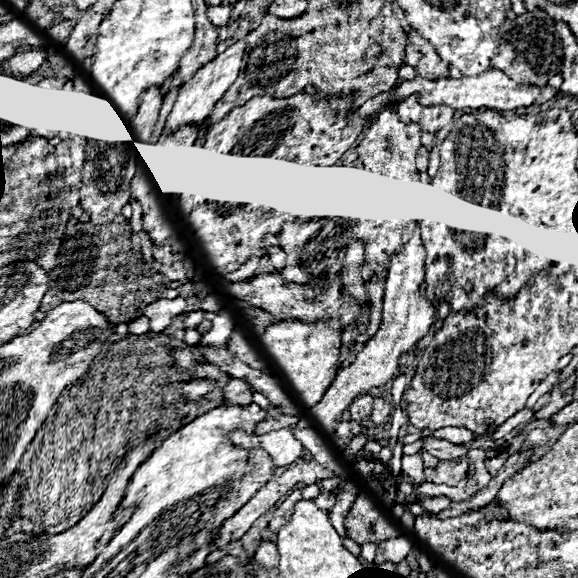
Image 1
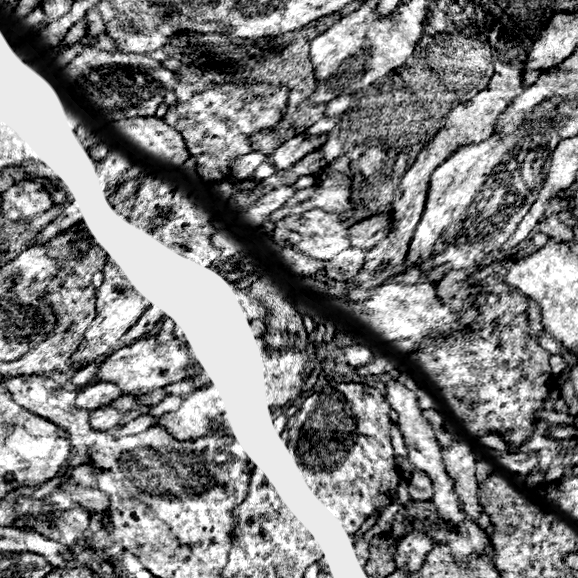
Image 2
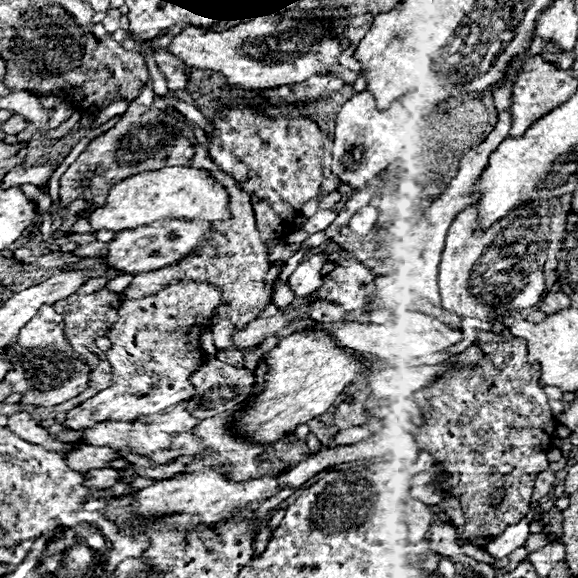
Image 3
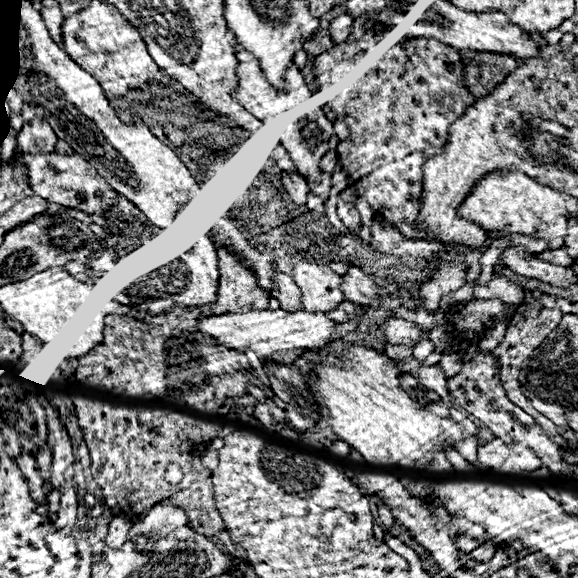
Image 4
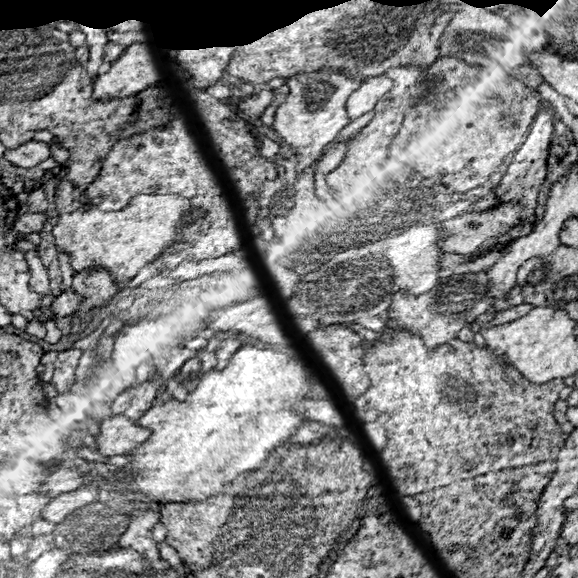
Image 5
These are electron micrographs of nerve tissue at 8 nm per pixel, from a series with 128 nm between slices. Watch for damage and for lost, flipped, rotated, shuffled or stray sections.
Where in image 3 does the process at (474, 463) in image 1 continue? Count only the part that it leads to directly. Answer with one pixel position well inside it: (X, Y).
(419, 516)

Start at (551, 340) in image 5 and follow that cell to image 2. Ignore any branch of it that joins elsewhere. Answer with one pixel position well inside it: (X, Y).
(573, 289)

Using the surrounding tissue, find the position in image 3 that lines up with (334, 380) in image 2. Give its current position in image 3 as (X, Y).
(345, 463)

